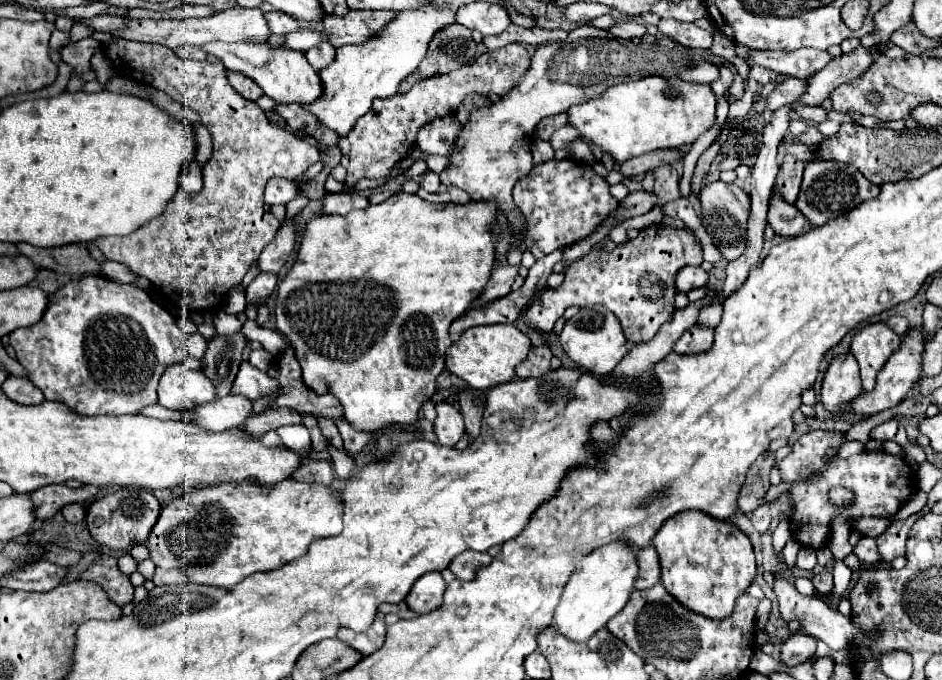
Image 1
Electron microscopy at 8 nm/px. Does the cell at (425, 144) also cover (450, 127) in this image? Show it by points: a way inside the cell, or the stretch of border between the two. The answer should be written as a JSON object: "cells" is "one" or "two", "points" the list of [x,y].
{"cells":"one","points":[[426,144],[435,133]]}

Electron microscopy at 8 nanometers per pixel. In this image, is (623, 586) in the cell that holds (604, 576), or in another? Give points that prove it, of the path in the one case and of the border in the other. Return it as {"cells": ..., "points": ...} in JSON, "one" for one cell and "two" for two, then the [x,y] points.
{"cells":"one","points":[[616,575]]}

